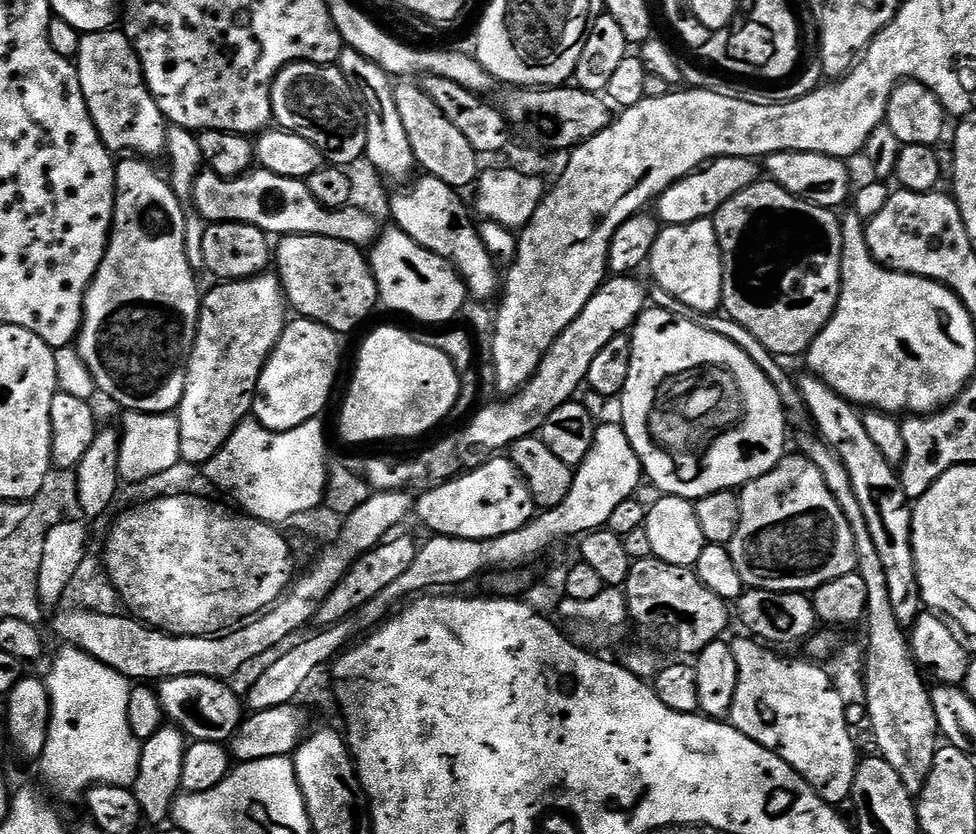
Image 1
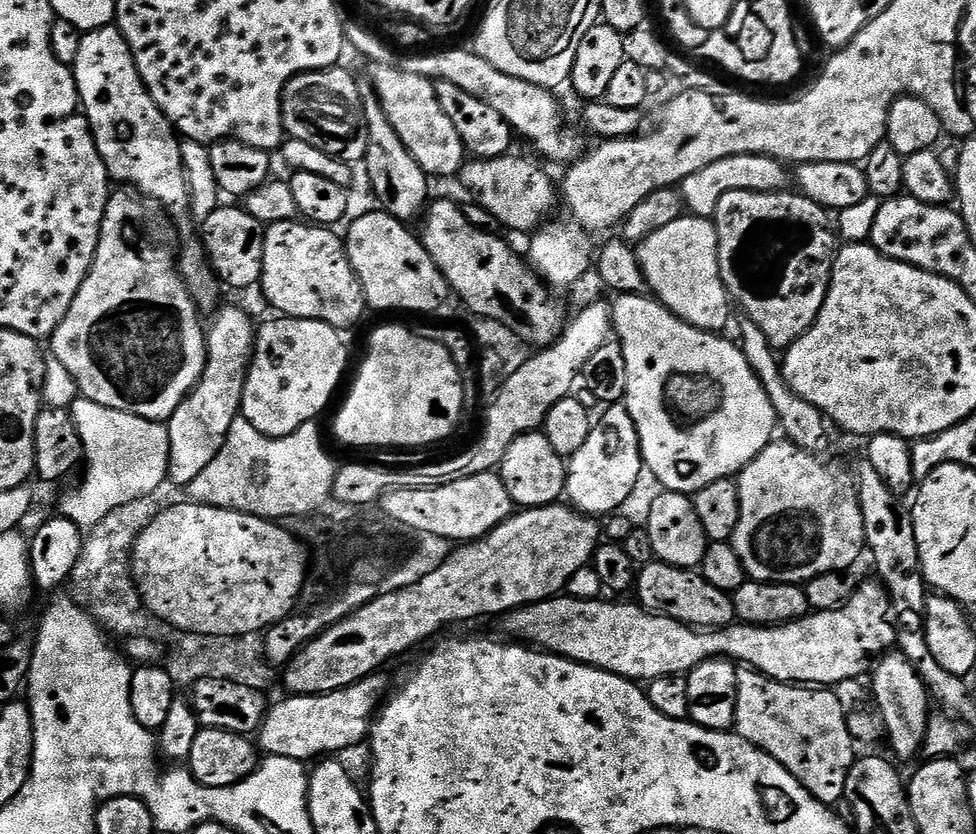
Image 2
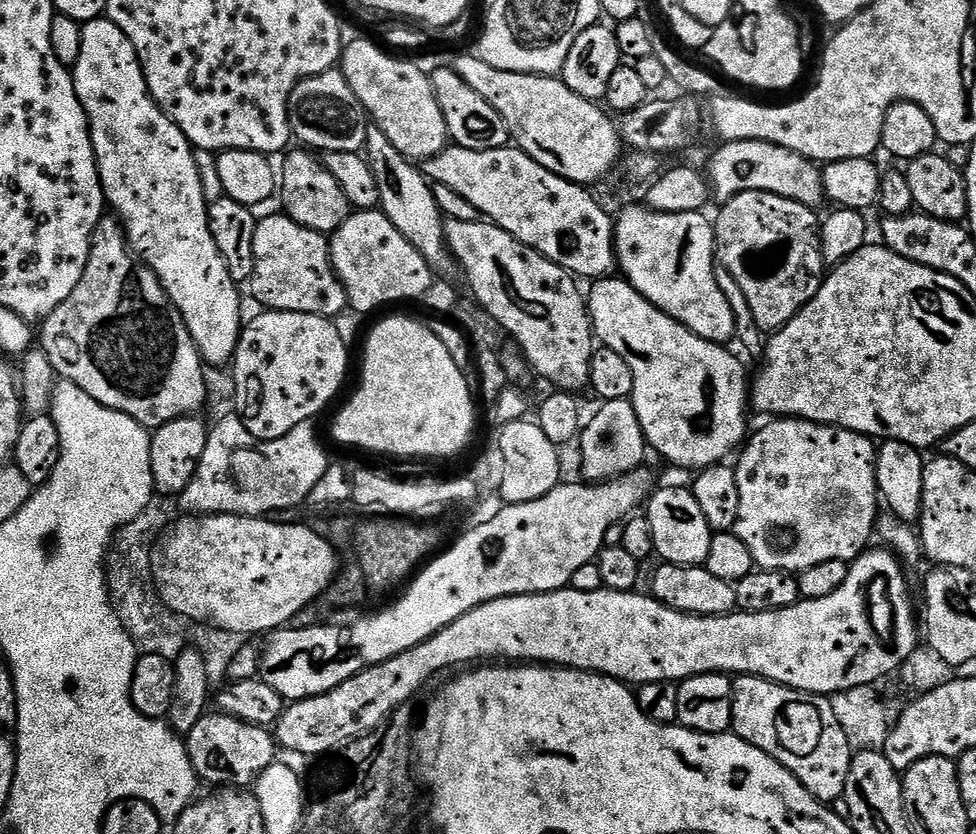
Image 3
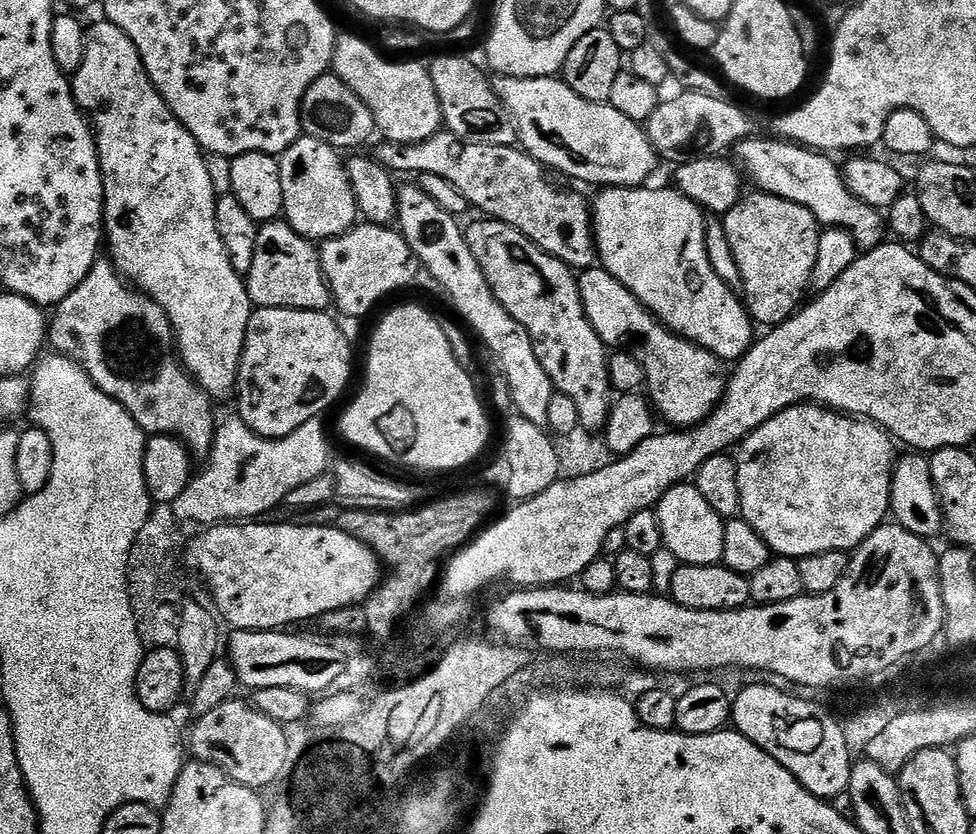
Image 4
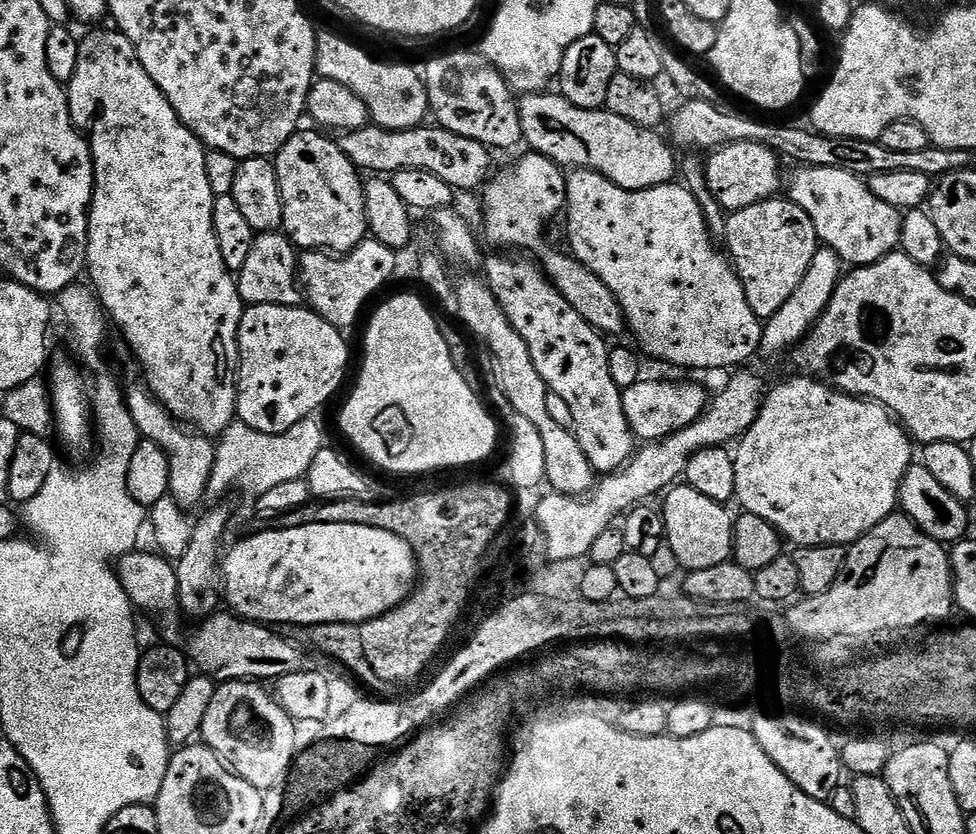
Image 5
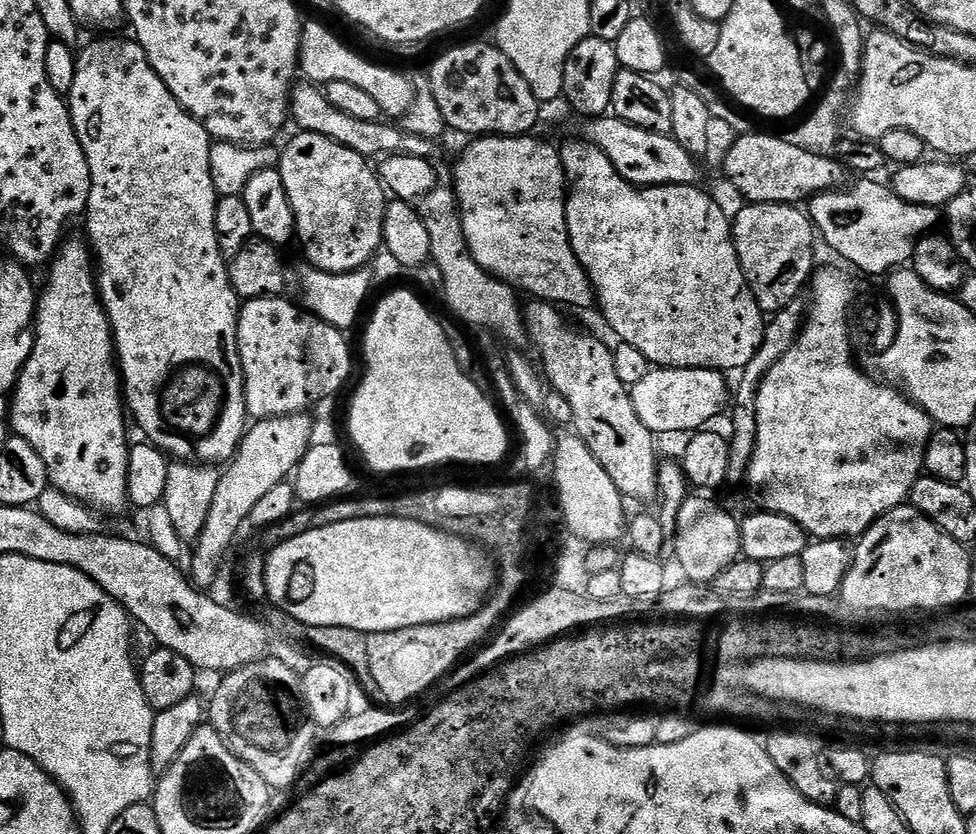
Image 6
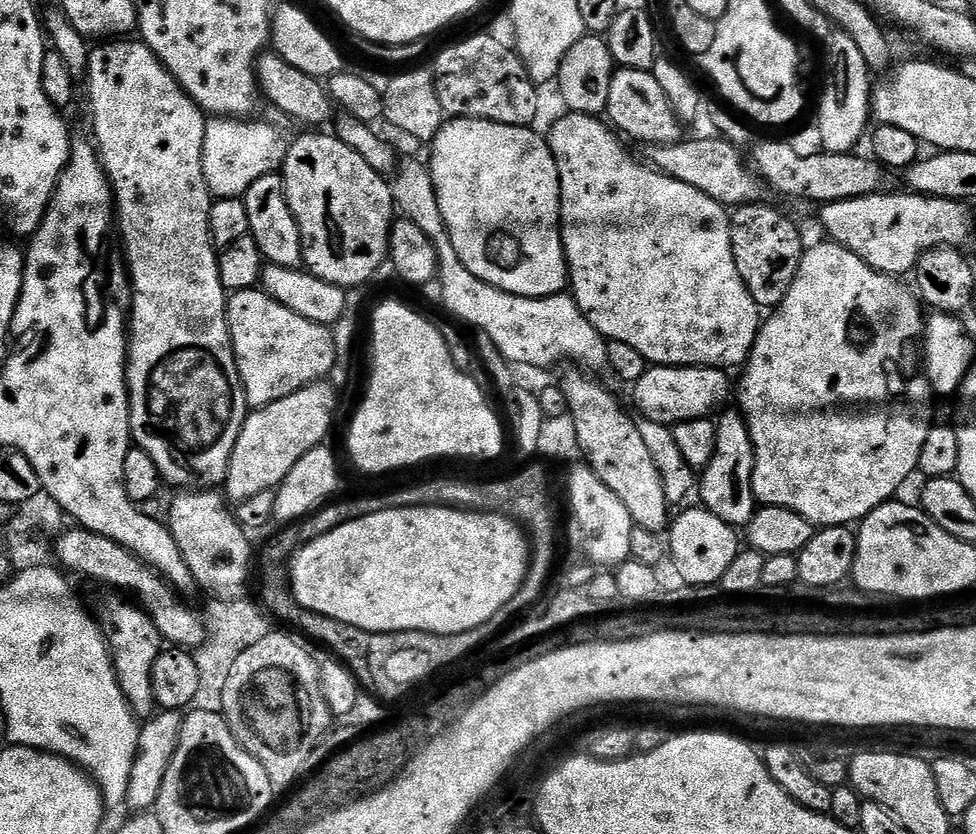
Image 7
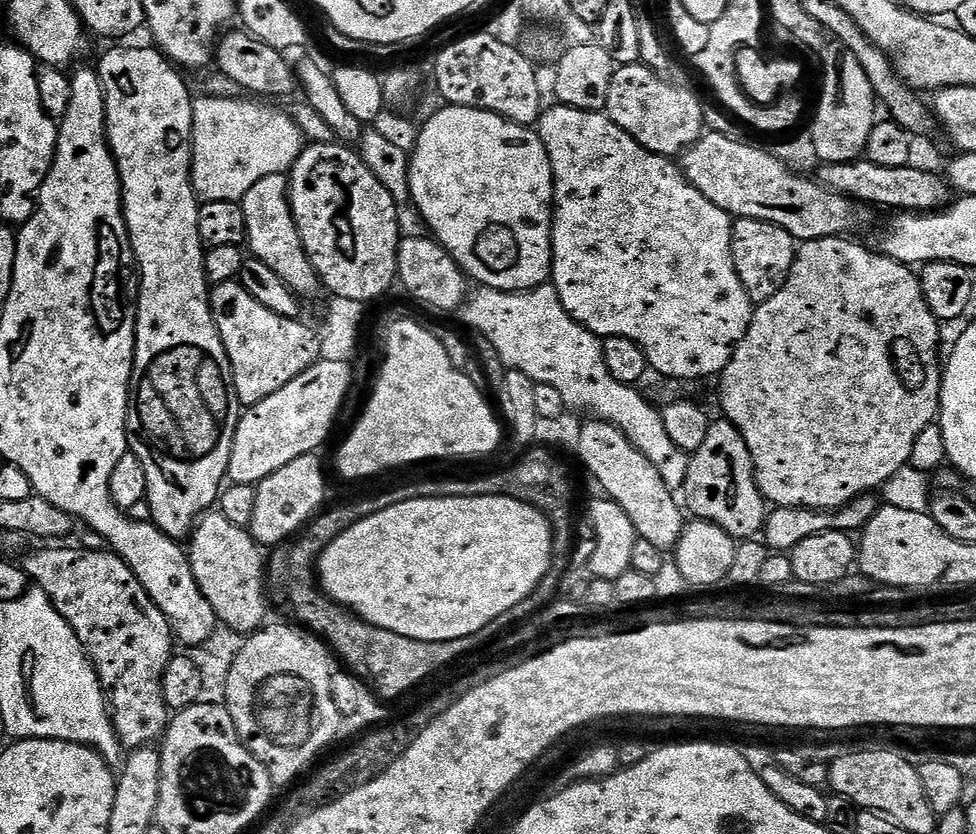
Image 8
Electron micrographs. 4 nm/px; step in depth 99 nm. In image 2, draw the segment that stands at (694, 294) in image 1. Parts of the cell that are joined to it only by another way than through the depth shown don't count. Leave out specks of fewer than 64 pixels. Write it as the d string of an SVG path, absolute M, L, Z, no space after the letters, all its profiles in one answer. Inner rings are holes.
M681 214L670 226L662 226L639 241L638 255L651 295L665 308L704 332L725 331L730 297L720 277L718 234L709 217Z

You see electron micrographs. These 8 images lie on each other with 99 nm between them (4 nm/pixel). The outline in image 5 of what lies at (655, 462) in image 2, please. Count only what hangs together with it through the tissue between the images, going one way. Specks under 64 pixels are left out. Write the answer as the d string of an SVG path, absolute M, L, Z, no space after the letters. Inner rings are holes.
M529 151L527 155L514 161L509 168L502 169L496 181L493 179L483 185L485 238L496 250L519 250L533 257L540 256L538 264L544 275L562 294L562 298L566 298L566 302L570 302L570 306L574 306L574 310L586 318L591 328L609 337L618 335L620 331L623 333L626 328L624 312L614 294L610 294L606 282L602 282L602 278L598 278L567 251L555 252L544 245L544 220L554 219L559 212L561 215L568 203L568 177L565 169L550 158L539 156L534 151Z

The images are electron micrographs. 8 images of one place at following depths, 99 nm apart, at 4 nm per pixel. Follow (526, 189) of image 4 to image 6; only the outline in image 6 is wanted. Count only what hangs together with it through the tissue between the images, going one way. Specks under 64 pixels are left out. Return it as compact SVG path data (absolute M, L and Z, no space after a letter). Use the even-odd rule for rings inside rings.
M300 82L293 87L290 101L290 120L293 125L297 124L295 127L299 131L322 134L322 138L330 138L365 158L414 154L414 158L432 160L435 157L436 147L438 147L437 141L419 137L418 134L404 132L395 123L353 118L350 114L338 110L338 106L331 104L330 98L326 98L323 87L311 82Z

